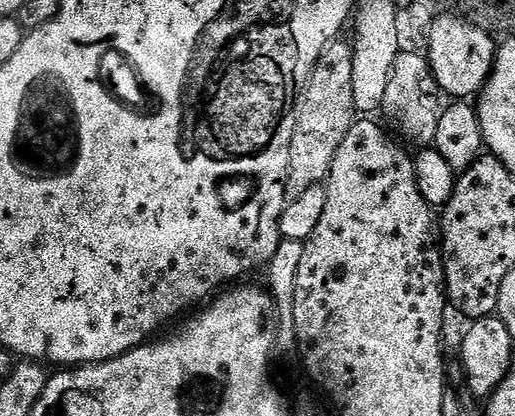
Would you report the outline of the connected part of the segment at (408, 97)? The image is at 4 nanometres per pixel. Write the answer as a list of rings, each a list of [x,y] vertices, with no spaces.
[[[399,52],[394,59],[388,88],[385,89],[385,98],[380,107],[381,115],[391,124],[390,130],[398,138],[408,144],[413,143],[416,147],[429,147],[434,144],[437,135],[440,97],[439,83],[426,56],[421,53]]]

